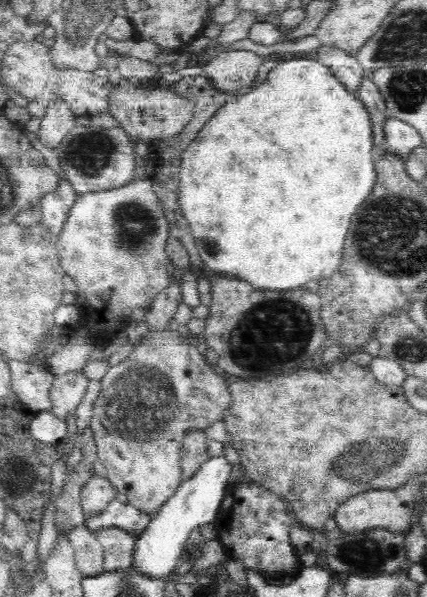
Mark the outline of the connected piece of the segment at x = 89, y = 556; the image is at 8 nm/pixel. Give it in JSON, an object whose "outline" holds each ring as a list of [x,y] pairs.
{"outline":[[[85,525],[76,527],[67,535],[75,550],[76,568],[80,574],[96,576],[105,573],[103,563],[103,548],[95,533],[90,533]]]}

